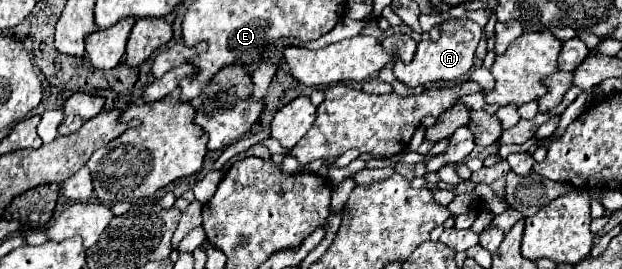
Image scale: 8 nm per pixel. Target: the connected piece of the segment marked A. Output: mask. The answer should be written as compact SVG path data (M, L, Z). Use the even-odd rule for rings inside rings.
M447 19L441 25L441 37L437 41L431 41L431 39L419 41L415 57L411 63L403 63L403 61L395 63L395 67L393 67L395 77L409 87L427 85L433 81L457 81L457 79L461 79L473 67L475 47L479 43L481 31L483 29L471 19Z

